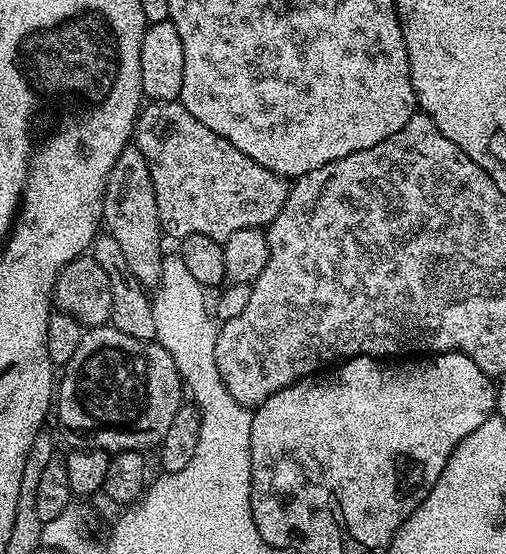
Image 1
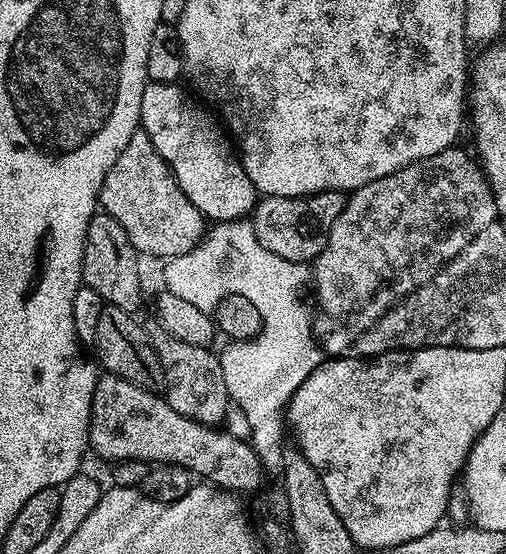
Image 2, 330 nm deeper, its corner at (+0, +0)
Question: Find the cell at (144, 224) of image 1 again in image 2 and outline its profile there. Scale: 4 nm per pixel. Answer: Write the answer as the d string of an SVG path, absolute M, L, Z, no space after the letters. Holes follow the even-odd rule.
M160 334L160 337L157 335L154 343L164 371L162 392L168 404L174 406L178 414L199 424L223 425L230 407L230 399L222 376L219 355L202 346L190 346L190 342L182 342L167 334Z

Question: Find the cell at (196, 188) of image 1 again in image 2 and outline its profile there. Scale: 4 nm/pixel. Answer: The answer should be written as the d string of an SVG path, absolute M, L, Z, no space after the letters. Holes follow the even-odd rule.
M137 130L126 142L126 150L118 154L118 162L110 166L106 182L102 182L99 207L118 218L118 226L126 230L137 253L171 258L194 250L206 235L206 218L182 194L168 164L154 150L150 138Z

